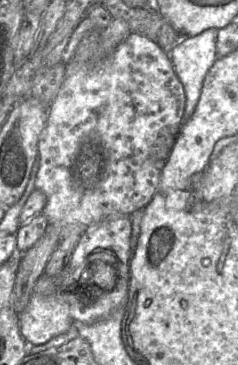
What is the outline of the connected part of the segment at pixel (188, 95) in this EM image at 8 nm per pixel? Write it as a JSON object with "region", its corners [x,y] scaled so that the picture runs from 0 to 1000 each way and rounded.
{"region":[[[878,77],[824,99],[769,101],[710,142],[731,192],[777,252],[761,345],[811,315],[857,216],[912,164],[912,88]]]}

